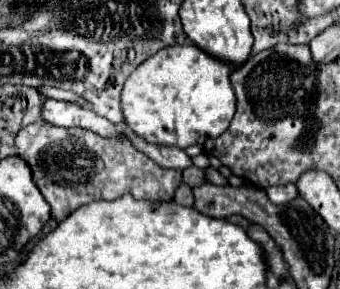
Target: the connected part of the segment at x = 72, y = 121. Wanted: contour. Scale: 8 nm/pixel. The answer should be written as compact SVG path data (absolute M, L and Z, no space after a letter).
M48 98L42 106L42 118L54 126L88 128L88 130L100 132L102 136L106 136L108 132L118 132L116 124L104 120L102 116L96 116L96 112L92 112L88 106L80 106L64 100Z

